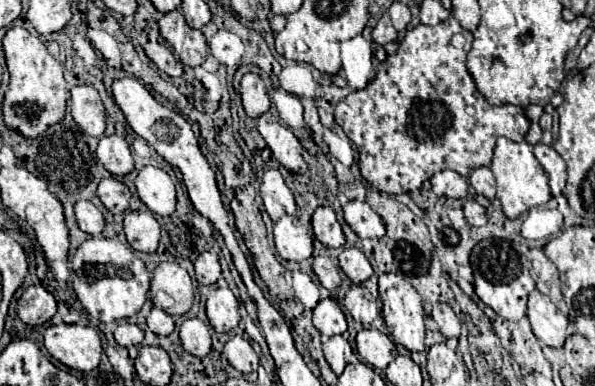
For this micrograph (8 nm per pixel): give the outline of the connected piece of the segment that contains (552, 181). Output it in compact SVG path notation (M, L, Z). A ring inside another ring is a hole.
M541 142L533 146L533 154L549 174L549 186L551 186L553 196L561 194L561 190L565 188L565 180L567 180L565 160L555 152L553 146L547 146L547 144L541 144Z

